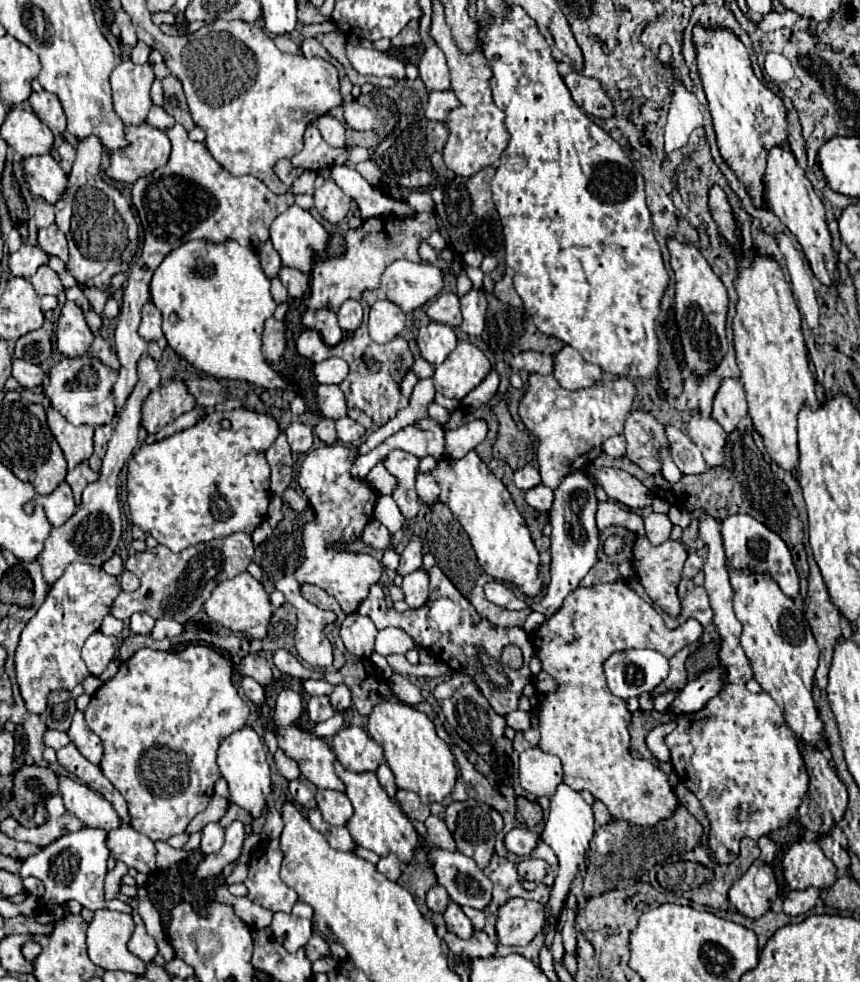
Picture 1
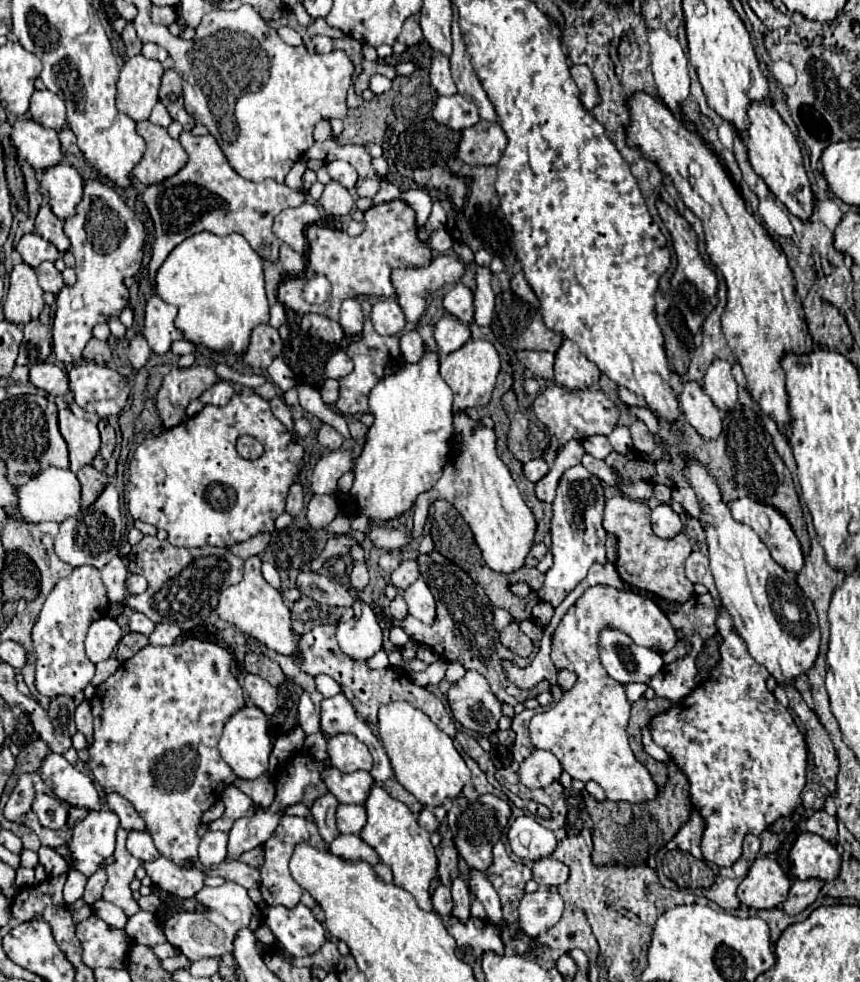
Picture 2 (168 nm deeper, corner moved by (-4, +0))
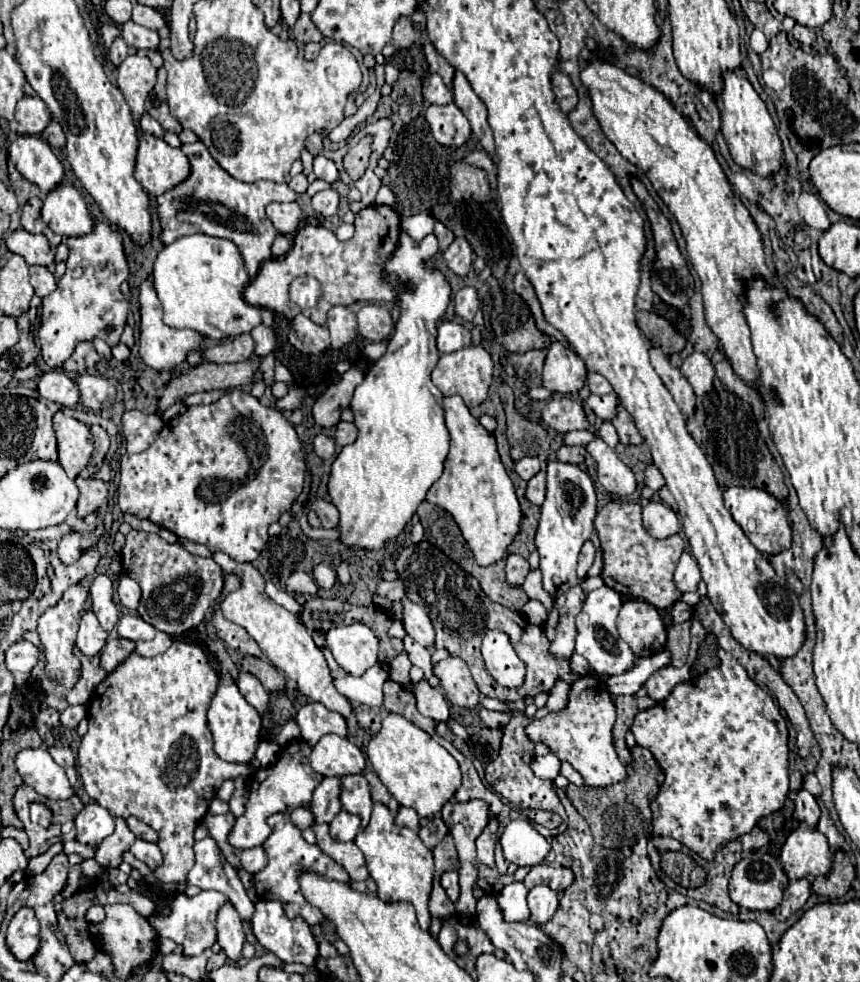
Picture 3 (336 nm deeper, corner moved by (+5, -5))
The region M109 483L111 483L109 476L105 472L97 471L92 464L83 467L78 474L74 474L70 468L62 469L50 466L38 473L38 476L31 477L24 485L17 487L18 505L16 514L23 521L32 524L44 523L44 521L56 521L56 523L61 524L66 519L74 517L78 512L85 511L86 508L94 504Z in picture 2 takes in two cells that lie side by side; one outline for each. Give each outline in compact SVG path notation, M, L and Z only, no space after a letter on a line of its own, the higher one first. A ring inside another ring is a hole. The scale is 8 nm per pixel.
M92 464L83 467L77 477L81 484L81 508L85 511L98 500L98 496L102 494L106 485L111 483L111 479L105 472L97 471Z
M50 466L38 473L38 476L31 477L24 485L17 487L18 505L16 514L23 521L32 524L44 523L44 521L56 521L61 524L70 517L82 511L81 508L81 484L77 474L70 468L62 469Z

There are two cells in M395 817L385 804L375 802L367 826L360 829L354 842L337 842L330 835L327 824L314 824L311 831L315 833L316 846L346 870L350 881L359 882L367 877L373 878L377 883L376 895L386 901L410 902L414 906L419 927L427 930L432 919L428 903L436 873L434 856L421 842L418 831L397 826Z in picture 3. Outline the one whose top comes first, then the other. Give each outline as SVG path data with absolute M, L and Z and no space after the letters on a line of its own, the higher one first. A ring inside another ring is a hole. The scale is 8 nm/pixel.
M375 802L367 826L360 829L354 841L358 850L365 856L370 877L377 883L376 895L386 901L410 902L414 906L419 927L427 930L432 919L428 903L436 873L434 856L421 842L418 831L397 826L395 817L396 815L393 815L385 804Z
M314 824L311 831L317 839L316 846L346 870L350 881L359 882L370 877L365 856L354 842L337 842L330 835L327 824Z

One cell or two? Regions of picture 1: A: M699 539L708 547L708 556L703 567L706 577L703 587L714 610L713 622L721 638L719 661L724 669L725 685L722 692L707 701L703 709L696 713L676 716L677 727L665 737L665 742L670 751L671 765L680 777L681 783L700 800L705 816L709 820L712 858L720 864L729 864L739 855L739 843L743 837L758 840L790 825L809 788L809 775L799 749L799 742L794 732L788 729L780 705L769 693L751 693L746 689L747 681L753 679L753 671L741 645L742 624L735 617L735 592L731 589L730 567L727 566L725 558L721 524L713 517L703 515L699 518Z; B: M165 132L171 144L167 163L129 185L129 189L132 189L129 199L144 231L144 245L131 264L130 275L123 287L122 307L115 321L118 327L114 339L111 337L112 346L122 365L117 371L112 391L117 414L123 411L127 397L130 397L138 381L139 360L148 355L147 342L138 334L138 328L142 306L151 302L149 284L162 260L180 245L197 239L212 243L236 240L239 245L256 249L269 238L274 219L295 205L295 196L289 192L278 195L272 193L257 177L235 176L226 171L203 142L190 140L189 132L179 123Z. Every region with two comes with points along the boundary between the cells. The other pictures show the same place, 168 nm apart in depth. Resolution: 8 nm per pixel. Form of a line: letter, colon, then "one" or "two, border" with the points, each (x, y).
A: one
B: one

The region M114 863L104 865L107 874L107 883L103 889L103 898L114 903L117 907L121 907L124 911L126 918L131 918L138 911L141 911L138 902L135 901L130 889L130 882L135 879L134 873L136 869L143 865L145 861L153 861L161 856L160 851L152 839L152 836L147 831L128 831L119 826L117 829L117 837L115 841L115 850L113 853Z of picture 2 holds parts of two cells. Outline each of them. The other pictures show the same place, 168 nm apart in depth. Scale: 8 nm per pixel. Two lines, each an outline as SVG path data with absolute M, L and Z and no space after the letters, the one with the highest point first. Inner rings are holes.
M119 826L113 853L114 863L104 865L107 874L107 883L103 889L103 898L121 907L126 918L131 918L141 911L138 902L135 901L130 889L130 882L135 879L136 869L143 865L142 860L132 856L127 850L126 841L128 830Z
M129 831L126 841L127 850L138 860L153 861L161 856L160 851L147 831Z

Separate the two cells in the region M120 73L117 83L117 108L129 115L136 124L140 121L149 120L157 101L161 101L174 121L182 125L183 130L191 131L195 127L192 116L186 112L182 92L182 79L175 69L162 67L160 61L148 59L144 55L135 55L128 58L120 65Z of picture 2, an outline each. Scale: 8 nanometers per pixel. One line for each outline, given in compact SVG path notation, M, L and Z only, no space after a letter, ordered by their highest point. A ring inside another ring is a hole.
M135 55L120 65L117 83L117 108L129 115L136 124L149 120L159 101L163 73L160 61Z
M173 68L167 69L161 80L159 100L166 106L170 117L182 125L183 130L191 131L195 127L195 121L184 107L181 83L182 79L178 72Z

